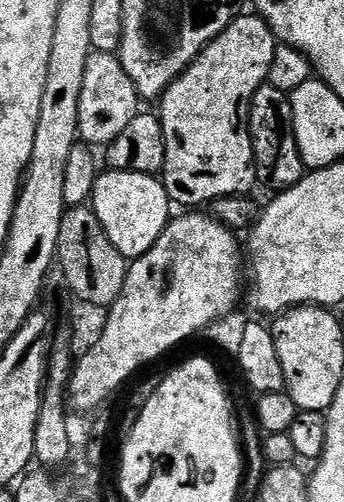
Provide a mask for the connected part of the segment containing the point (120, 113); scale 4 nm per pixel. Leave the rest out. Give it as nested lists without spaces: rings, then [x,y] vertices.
[[[93,52],[86,63],[86,75],[80,96],[79,140],[92,147],[111,145],[114,139],[118,139],[118,135],[122,135],[122,131],[126,131],[126,127],[130,127],[137,113],[141,112],[140,104],[140,92],[124,70],[119,56],[116,53]]]

